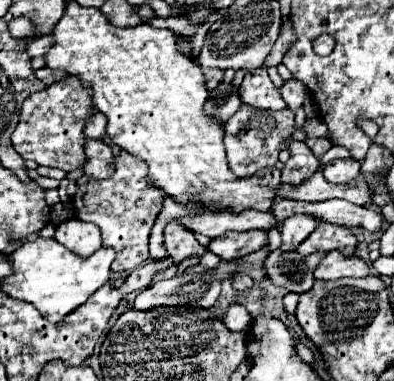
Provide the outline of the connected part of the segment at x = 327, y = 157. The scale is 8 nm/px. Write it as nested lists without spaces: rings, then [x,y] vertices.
[[[333,145],[321,159],[319,159],[319,169],[323,169],[323,165],[327,165],[329,161],[333,161],[333,159],[343,159],[343,157],[351,157],[351,153],[347,153],[347,149],[343,149],[343,147],[337,147],[337,145]]]

